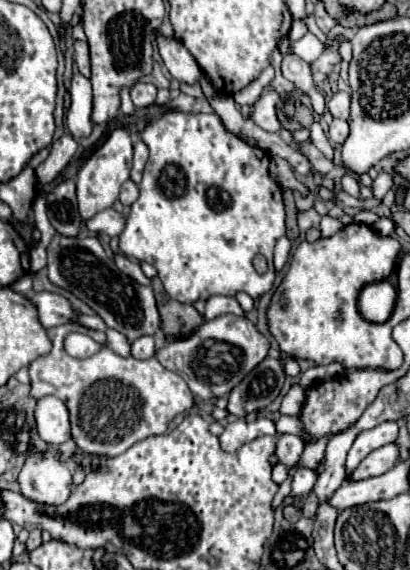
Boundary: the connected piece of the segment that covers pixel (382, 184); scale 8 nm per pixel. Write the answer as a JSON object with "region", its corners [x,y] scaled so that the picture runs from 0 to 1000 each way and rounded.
{"region":[[[924,304],[924,311],[910,318],[910,342],[920,349],[934,349],[944,342],[944,335],[959,328],[959,307],[954,304]]]}

